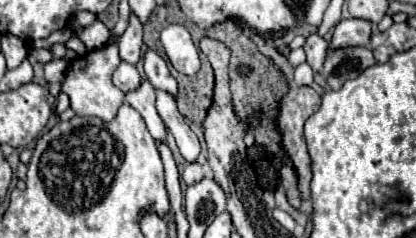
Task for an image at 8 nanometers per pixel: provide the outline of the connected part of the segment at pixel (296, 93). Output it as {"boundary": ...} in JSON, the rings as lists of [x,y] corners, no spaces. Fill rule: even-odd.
{"boundary":[[[292,87],[288,97],[284,97],[280,105],[280,115],[276,121],[282,135],[282,145],[290,155],[298,173],[298,189],[302,201],[310,197],[310,181],[312,181],[312,161],[304,141],[304,123],[318,109],[320,109],[320,95],[312,87]]]}

